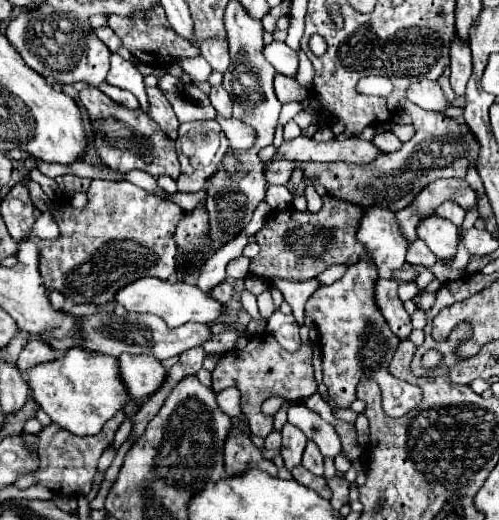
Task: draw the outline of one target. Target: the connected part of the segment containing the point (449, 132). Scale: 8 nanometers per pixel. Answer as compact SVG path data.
M405 101L399 105L399 109L407 109L415 135L403 143L403 147L395 153L381 153L371 165L347 165L341 161L333 163L315 163L315 161L303 161L301 171L305 177L315 177L329 195L341 197L345 201L353 201L357 205L389 205L391 209L403 209L407 207L417 193L429 185L431 181L437 181L441 177L465 177L469 171L469 165L477 167L477 153L479 143L471 129L467 129L467 123L457 123L451 117L445 117L435 111L419 109L411 101Z

